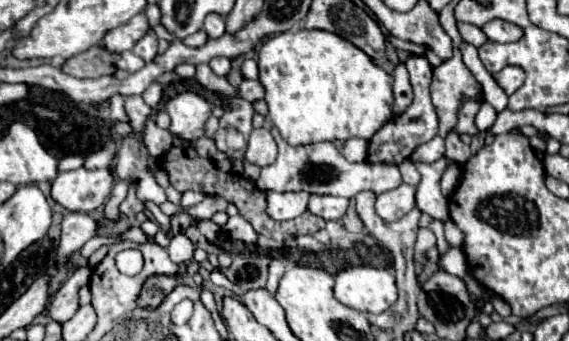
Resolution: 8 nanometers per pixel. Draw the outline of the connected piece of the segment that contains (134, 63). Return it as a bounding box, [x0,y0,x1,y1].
[117,51,145,73]

